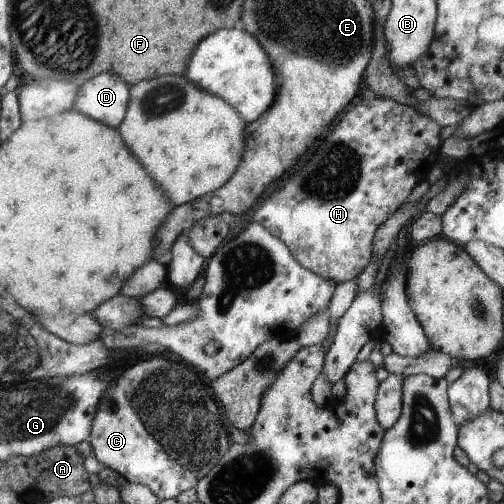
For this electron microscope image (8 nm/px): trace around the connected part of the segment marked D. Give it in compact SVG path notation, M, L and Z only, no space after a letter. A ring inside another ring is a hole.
M99 74L78 85L72 110L116 129L127 110L128 87L115 74Z

